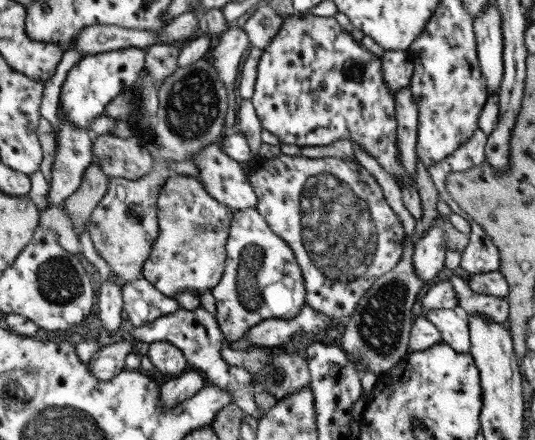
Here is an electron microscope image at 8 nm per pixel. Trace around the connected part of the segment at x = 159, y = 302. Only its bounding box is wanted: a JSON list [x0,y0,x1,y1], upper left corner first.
[123,277,180,326]

